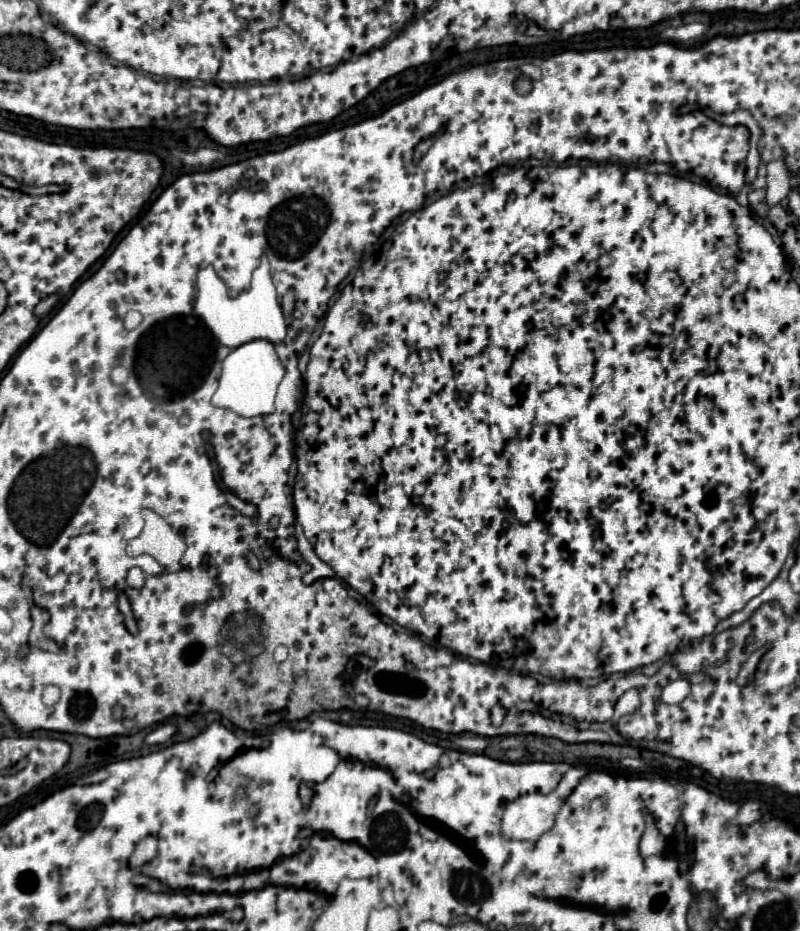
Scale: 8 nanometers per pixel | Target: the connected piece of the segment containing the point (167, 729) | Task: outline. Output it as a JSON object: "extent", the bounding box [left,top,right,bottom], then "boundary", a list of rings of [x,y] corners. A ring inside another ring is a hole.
{"extent":[146,725,174,745],"boundary":[[[160,725],[158,729],[154,729],[152,733],[148,733],[146,743],[148,745],[158,745],[158,743],[166,743],[172,735],[174,735],[174,725]]]}

